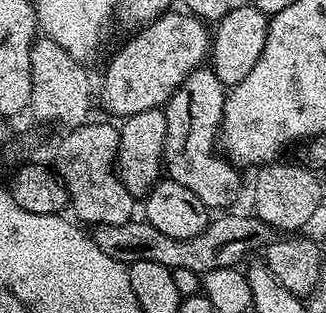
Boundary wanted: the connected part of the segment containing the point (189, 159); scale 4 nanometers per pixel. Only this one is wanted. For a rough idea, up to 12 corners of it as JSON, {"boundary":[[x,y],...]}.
{"boundary":[[194,70],[163,110],[166,177],[211,212],[240,171],[217,149],[225,88]]}

